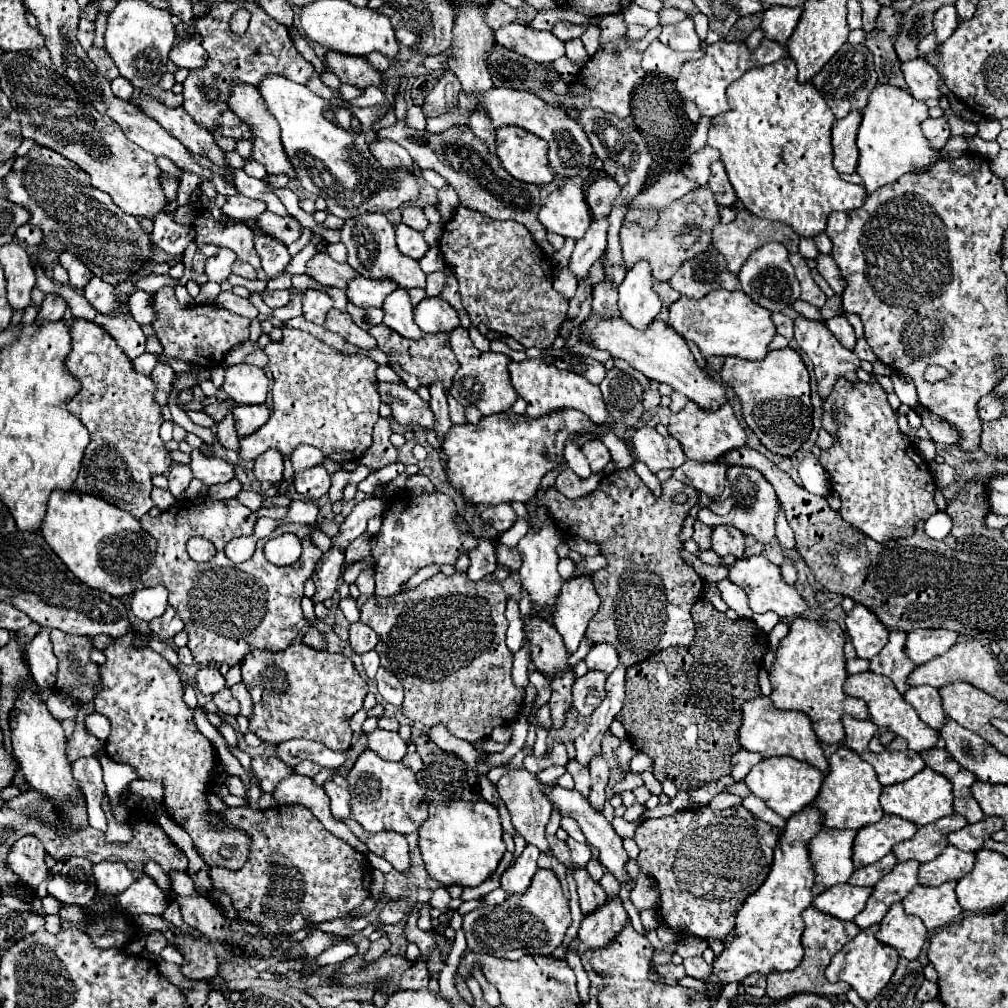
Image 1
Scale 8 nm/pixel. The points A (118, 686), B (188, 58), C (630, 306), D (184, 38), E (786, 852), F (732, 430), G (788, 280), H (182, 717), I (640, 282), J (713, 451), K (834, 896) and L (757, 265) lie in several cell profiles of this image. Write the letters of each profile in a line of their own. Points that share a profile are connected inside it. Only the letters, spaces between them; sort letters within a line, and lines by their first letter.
A H
B D
C I
E
F J
G L
K

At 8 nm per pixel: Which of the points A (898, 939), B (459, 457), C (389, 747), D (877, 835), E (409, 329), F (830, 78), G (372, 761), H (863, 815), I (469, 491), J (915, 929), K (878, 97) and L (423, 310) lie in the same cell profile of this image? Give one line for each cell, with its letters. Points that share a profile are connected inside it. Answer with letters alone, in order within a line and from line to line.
A J
B I
C
D
E
F
G
H
K
L

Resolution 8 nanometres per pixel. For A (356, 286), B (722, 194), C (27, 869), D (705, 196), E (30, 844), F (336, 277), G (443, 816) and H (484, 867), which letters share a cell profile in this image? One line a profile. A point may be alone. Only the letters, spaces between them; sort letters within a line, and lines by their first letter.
A
B
C E
D
F
G H

